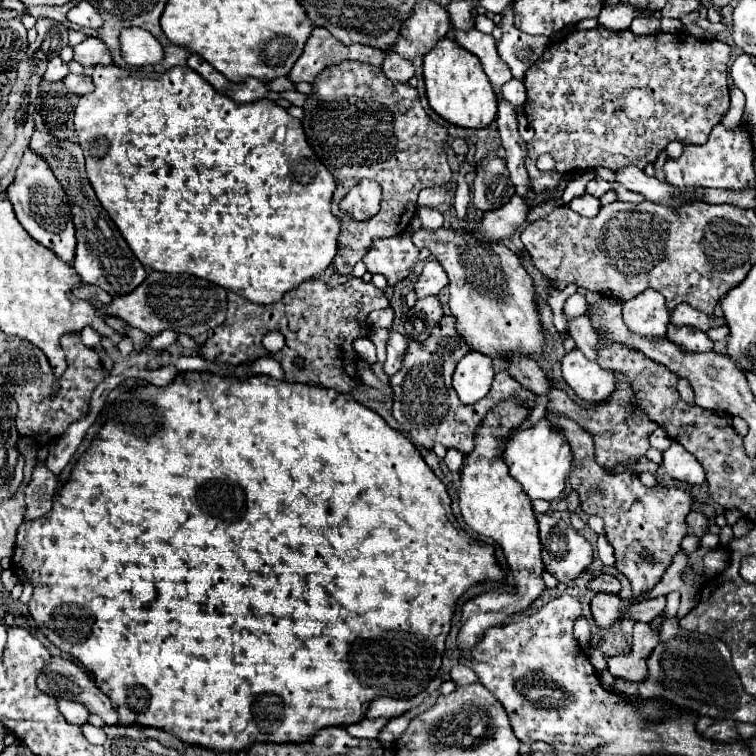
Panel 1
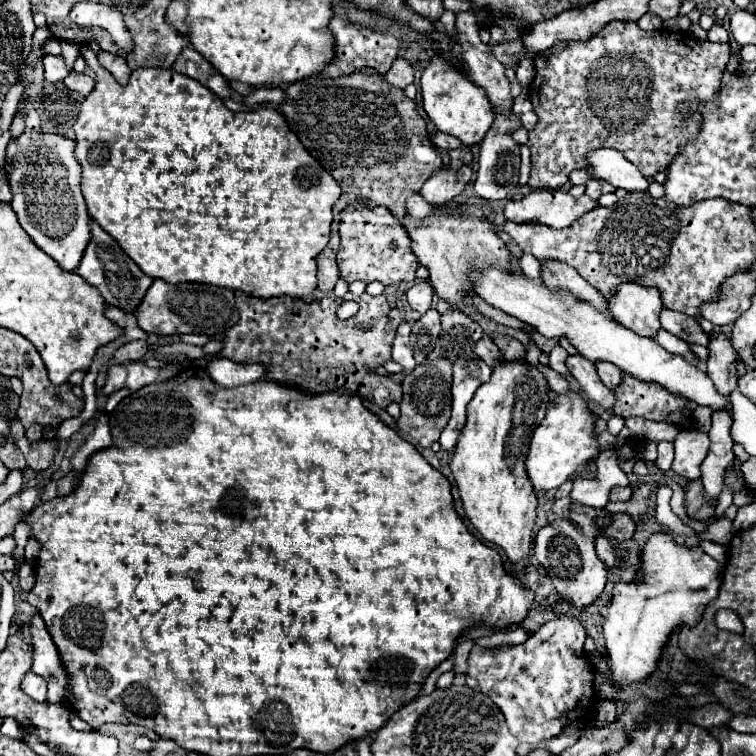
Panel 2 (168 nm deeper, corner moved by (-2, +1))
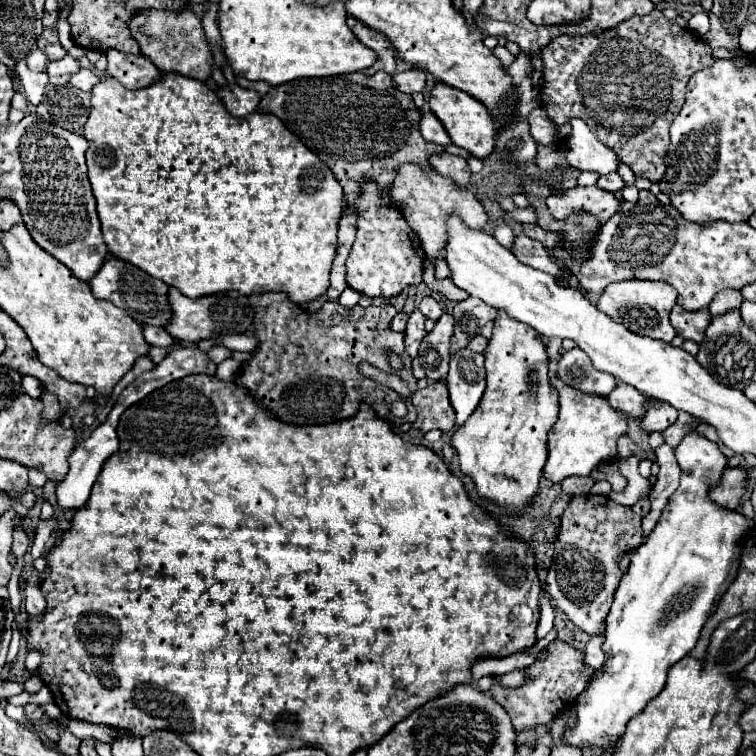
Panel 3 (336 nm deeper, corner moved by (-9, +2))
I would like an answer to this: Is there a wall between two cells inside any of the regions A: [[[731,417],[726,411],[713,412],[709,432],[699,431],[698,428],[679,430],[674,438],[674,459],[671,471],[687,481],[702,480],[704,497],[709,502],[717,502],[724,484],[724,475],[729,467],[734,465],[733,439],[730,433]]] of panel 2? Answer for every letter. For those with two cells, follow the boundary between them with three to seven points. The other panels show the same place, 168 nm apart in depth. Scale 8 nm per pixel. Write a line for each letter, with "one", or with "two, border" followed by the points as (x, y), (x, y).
A: two, border (707, 432), (709, 445), (699, 465), (700, 477)

